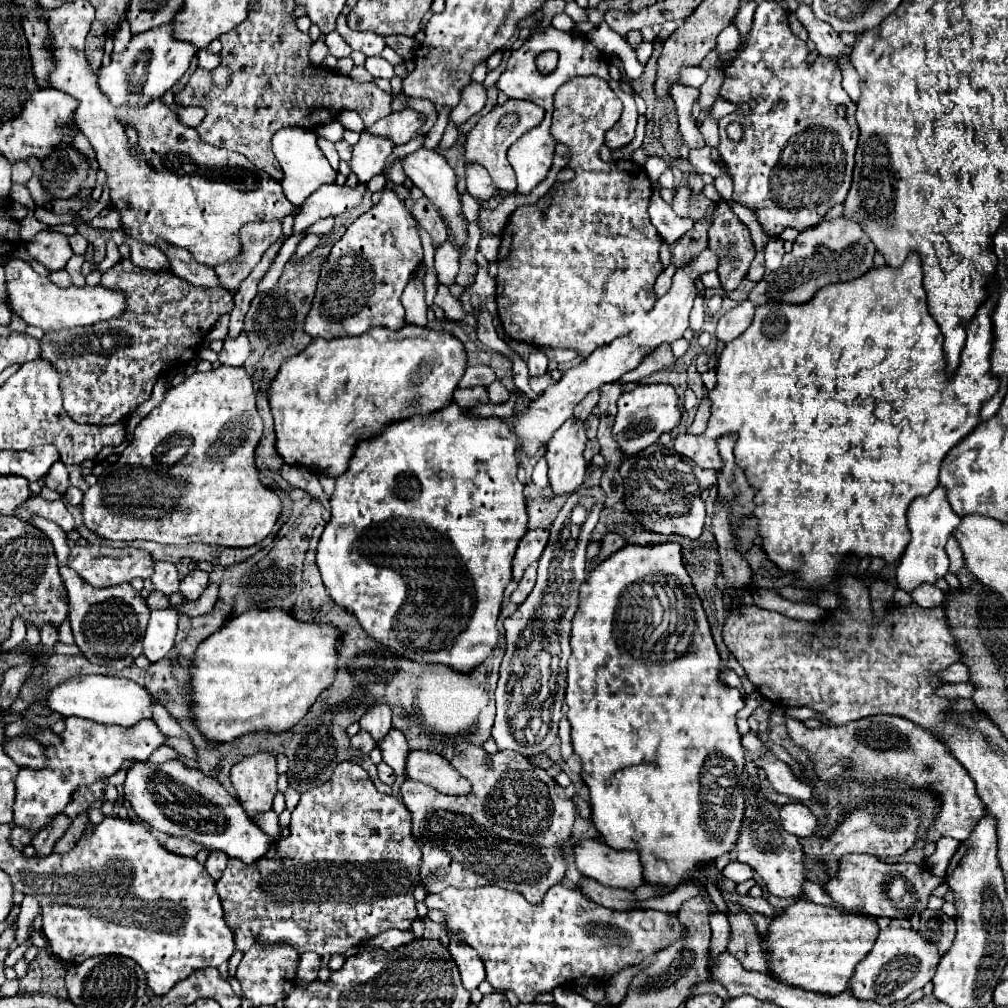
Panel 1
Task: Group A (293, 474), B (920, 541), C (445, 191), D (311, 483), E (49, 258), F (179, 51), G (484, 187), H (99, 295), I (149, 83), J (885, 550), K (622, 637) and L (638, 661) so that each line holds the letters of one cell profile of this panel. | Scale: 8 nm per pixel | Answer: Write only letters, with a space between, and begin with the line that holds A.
A D
B
C
E
F I
G
H
J
K L

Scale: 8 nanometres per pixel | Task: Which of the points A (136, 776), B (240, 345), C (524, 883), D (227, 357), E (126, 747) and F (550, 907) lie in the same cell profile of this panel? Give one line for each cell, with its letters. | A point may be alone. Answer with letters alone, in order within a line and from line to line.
A
B D
C
E
F

